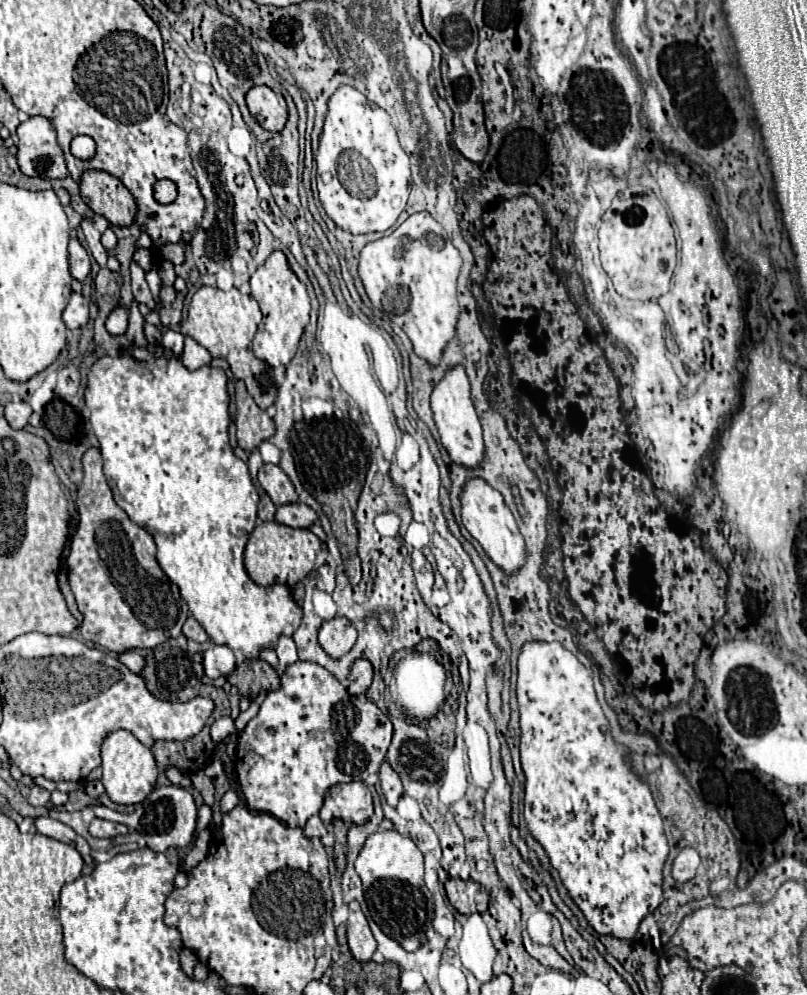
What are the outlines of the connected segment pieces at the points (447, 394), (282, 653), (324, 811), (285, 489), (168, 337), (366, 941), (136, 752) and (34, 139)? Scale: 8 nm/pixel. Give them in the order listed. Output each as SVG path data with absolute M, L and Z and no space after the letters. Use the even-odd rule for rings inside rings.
M456 364L444 372L444 378L432 390L430 406L432 406L436 428L440 432L442 446L448 450L450 458L456 464L478 466L478 462L482 462L484 458L484 440L482 440L482 428L474 404L470 400L470 382L462 364Z
M286 636L280 638L280 642L278 642L278 646L276 646L276 654L278 654L278 658L280 658L278 674L282 674L282 670L284 670L286 666L290 666L290 664L294 664L294 662L298 660L298 656L296 656L296 644L294 644L292 638L286 638Z
M348 782L348 784L334 784L328 788L328 796L320 808L320 818L328 824L332 818L342 818L346 824L362 824L372 814L372 794L364 782Z
M264 464L258 470L258 482L260 482L260 486L266 490L266 494L270 496L270 500L276 506L298 502L298 494L294 490L290 478L284 474L284 470L280 466Z
M168 330L162 334L162 344L180 356L184 350L184 336L181 333Z
M354 900L348 904L350 916L348 916L348 946L352 950L352 956L358 962L372 960L372 952L376 950L376 940L370 932L368 920L364 918L360 904Z
M114 730L110 732L100 746L102 756L102 784L106 794L116 804L138 804L142 802L156 784L158 766L152 752L128 730Z
M32 116L16 128L18 134L18 166L22 174L32 178L66 178L66 162L56 142L56 132L48 118Z

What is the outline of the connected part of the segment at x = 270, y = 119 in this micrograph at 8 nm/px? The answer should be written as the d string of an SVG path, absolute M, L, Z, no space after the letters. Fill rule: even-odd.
M252 86L246 96L246 104L256 122L270 132L280 132L288 120L288 106L282 94L276 94L264 86Z

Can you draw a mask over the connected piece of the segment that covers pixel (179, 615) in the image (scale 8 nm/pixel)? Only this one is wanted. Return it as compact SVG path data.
M90 448L82 456L82 466L84 466L84 480L78 488L78 500L76 500L80 524L72 538L70 554L66 560L68 582L76 596L78 610L84 616L82 624L78 626L82 638L120 654L130 648L154 648L166 642L168 638L180 636L182 624L188 618L188 606L178 592L176 594L172 592L172 582L158 566L156 544L152 536L144 528L134 524L128 518L128 514L114 502L112 490L106 484L106 478L102 472L102 456L98 448Z

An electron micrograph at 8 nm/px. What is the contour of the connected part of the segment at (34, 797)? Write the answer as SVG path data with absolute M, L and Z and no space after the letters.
M32 786L30 790L30 796L28 796L28 802L32 806L46 806L50 802L50 792L46 788L40 788L40 786Z

